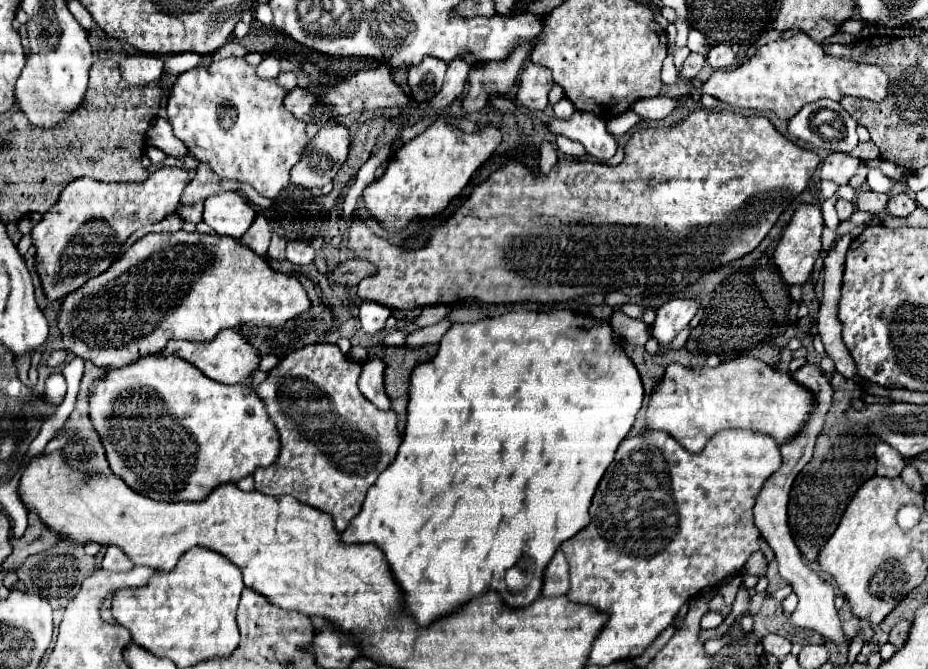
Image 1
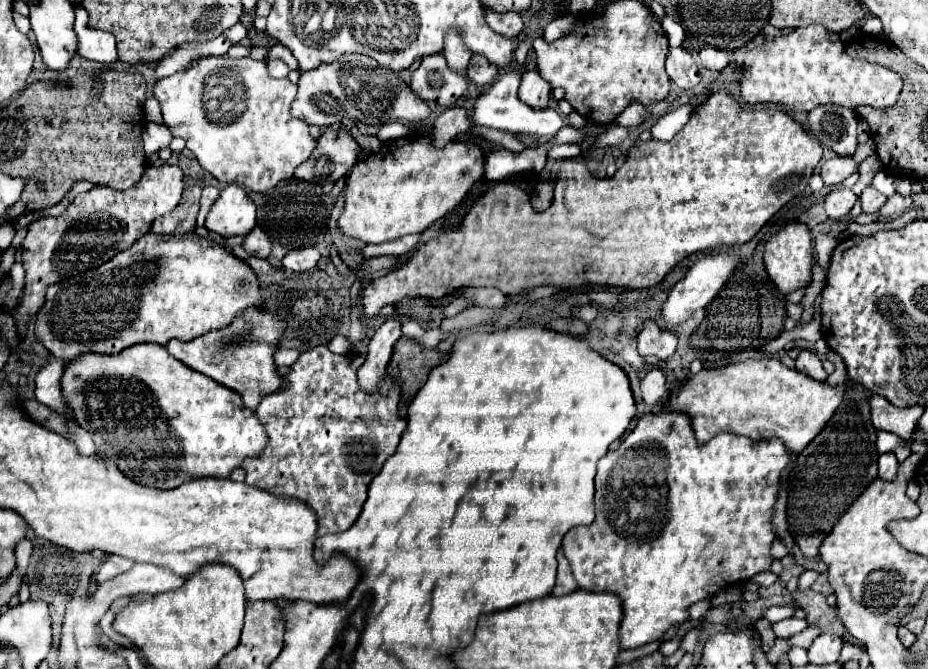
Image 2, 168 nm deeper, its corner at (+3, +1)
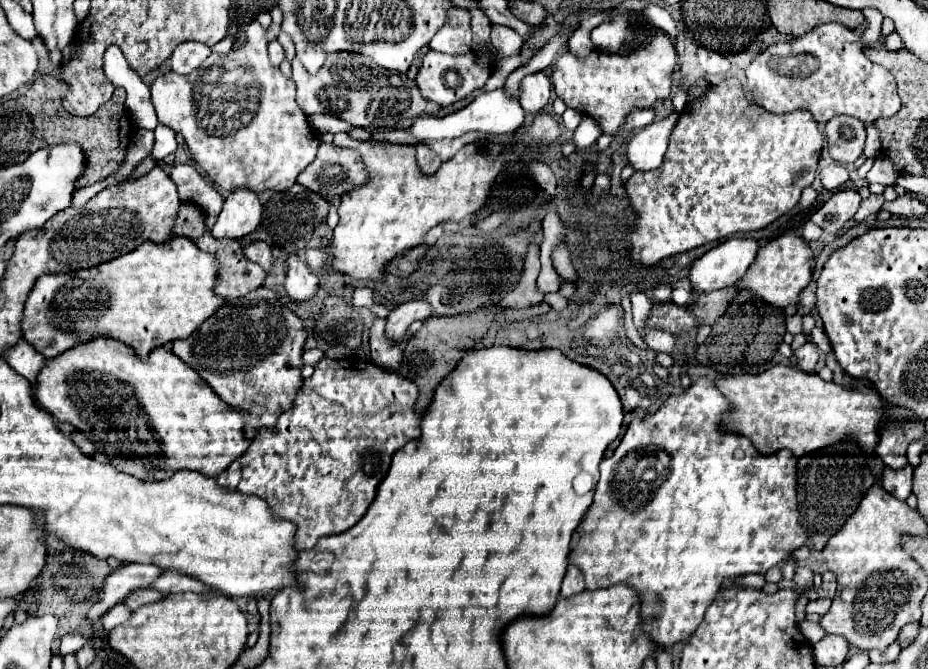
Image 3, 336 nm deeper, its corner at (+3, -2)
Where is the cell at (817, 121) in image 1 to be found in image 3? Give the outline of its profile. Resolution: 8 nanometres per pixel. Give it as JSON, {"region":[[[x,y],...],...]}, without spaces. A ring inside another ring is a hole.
{"region":[[[837,116],[825,124],[829,154],[841,164],[853,164],[865,146],[865,126],[857,118]]]}

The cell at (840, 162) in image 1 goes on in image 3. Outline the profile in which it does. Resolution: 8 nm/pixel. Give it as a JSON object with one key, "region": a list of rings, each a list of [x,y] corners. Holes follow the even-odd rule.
{"region":[[[833,162],[833,164],[829,164],[829,166],[825,166],[821,170],[821,182],[823,182],[825,190],[835,190],[841,184],[845,184],[847,180],[849,180],[849,172],[847,172],[847,168],[843,164]]]}

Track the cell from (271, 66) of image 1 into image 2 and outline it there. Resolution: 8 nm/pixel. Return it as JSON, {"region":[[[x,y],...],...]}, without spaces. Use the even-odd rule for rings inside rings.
{"region":[[[269,59],[267,69],[269,69],[271,77],[287,77],[287,73],[289,73],[289,67],[281,59]]]}

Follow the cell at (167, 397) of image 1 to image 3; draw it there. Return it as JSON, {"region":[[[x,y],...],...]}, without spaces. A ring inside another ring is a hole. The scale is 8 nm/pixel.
{"region":[[[95,338],[83,346],[75,346],[59,354],[59,358],[45,362],[33,382],[33,400],[59,422],[69,422],[77,430],[83,430],[95,446],[111,446],[113,438],[117,456],[111,458],[111,464],[119,472],[139,480],[165,480],[177,470],[193,470],[217,478],[249,448],[249,440],[243,436],[243,410],[223,404],[207,382],[165,346],[155,348],[147,360],[137,358],[129,346],[113,338]]]}

